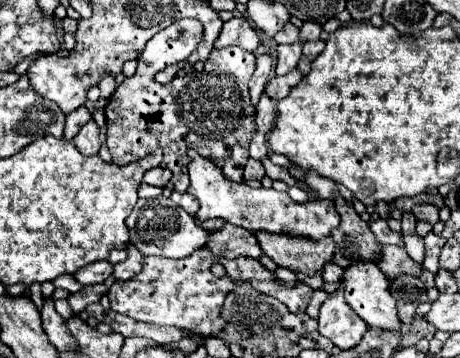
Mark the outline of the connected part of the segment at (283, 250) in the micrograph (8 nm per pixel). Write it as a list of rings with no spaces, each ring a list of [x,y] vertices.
[[[257,236],[259,246],[265,256],[269,256],[277,266],[289,268],[293,272],[309,274],[321,272],[333,256],[331,236],[313,242],[307,238],[287,238],[287,236]]]

